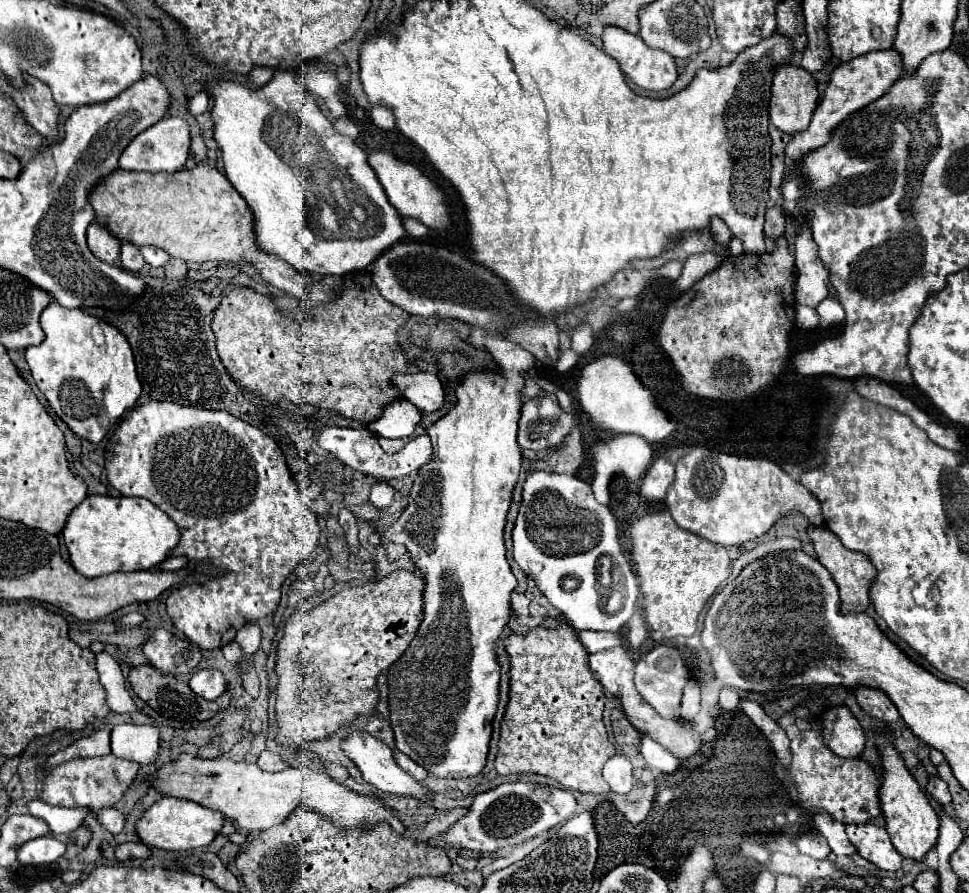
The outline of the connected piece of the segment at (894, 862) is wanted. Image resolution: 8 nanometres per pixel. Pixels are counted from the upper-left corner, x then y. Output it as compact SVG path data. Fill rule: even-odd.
M873 823L847 825L847 837L855 845L857 853L879 869L897 871L901 869L901 855L889 841L889 835L883 827Z

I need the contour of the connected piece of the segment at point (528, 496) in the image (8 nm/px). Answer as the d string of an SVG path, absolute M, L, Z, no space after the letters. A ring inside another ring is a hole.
M535 471L527 477L523 487L523 503L513 529L513 557L517 565L525 571L525 575L537 583L539 591L549 599L549 603L563 615L567 615L575 629L621 633L635 611L639 583L631 571L629 561L625 559L625 553L621 553L615 525L617 521L611 515L609 507L595 501L589 483L573 475L545 471Z

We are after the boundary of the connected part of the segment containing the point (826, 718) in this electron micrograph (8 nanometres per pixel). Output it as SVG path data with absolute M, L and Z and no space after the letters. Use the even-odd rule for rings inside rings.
M833 705L825 713L821 717L823 743L837 757L861 757L865 749L865 733L849 707Z

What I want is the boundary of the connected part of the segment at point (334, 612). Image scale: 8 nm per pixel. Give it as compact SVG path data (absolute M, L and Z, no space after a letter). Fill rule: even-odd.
M399 569L391 575L369 581L361 587L345 589L335 597L323 601L311 611L297 613L287 625L285 635L279 643L277 653L277 721L279 721L279 735L277 741L291 747L301 747L303 739L315 741L323 739L345 721L355 721L359 715L371 715L379 693L375 689L377 675L395 663L409 643L413 641L421 619L423 619L423 589L425 581L423 575Z

